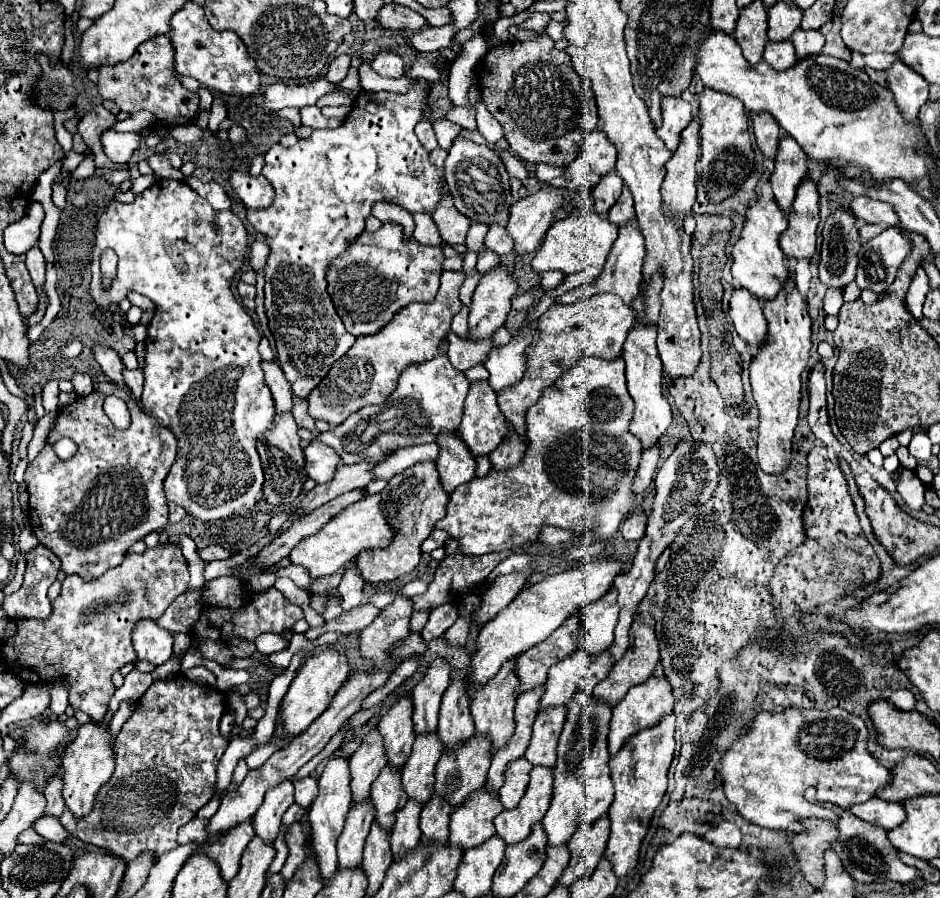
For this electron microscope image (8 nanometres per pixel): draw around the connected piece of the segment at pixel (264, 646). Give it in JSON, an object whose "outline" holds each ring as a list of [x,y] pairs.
{"outline":[[[261,634],[261,638],[255,640],[257,650],[264,654],[270,655],[287,649],[288,644],[281,634]]]}

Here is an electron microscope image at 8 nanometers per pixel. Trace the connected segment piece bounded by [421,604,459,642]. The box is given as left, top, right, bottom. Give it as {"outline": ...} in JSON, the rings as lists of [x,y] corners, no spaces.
{"outline":[[[443,604],[443,606],[439,606],[437,610],[433,610],[431,612],[431,616],[429,616],[429,622],[425,624],[425,628],[423,628],[423,632],[421,632],[421,636],[423,636],[423,640],[425,642],[431,642],[431,640],[437,640],[437,638],[441,638],[441,634],[449,628],[449,626],[453,626],[453,622],[459,618],[459,614],[457,614],[457,606],[455,604]]]}

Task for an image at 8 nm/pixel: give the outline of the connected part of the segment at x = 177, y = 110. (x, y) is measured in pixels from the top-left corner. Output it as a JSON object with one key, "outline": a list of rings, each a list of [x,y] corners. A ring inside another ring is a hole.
{"outline":[[[157,36],[153,40],[145,40],[129,62],[121,62],[117,66],[101,64],[99,66],[99,94],[107,100],[113,100],[123,112],[135,114],[139,110],[147,110],[155,116],[153,130],[159,126],[177,126],[177,124],[193,124],[199,118],[199,94],[185,90],[181,82],[173,74],[173,44],[167,36]]]}

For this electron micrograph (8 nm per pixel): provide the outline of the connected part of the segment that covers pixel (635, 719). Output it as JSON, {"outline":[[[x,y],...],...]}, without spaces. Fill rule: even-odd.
{"outline":[[[649,678],[645,684],[633,686],[627,696],[613,708],[613,716],[611,716],[611,730],[609,730],[609,754],[617,754],[617,750],[621,750],[621,746],[639,730],[645,730],[649,726],[657,726],[657,722],[661,722],[661,718],[665,714],[673,714],[673,694],[671,694],[671,686],[669,682],[663,678]]]}

